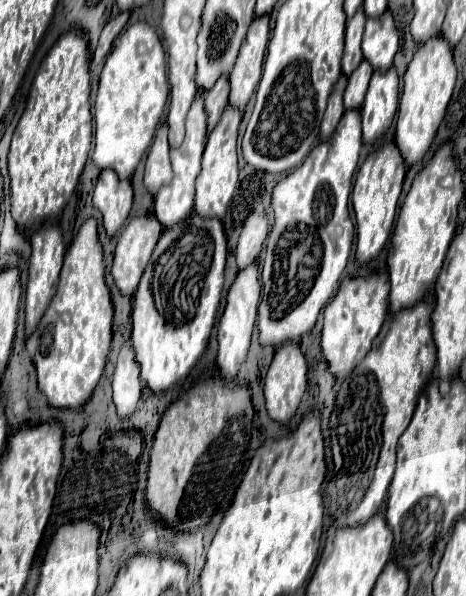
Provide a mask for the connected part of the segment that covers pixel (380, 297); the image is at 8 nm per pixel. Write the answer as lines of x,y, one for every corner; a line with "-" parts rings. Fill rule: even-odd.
387,274
345,278
333,300
325,306
321,348
323,358
329,364
329,370
337,376
337,380
349,376
351,370
357,366
357,362
369,352
371,342
379,334
379,328
387,314
387,294
389,294

